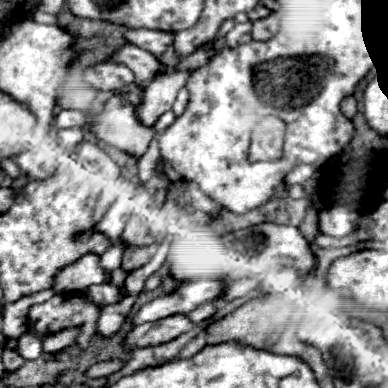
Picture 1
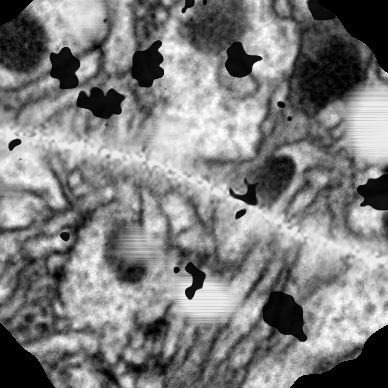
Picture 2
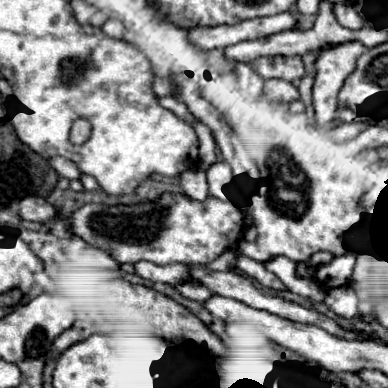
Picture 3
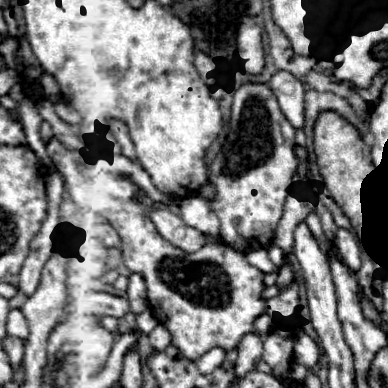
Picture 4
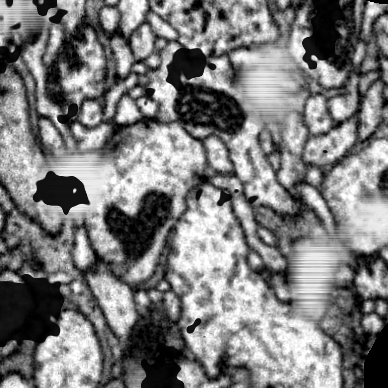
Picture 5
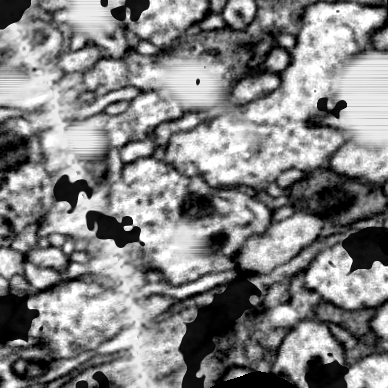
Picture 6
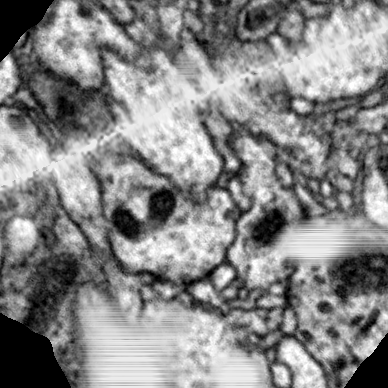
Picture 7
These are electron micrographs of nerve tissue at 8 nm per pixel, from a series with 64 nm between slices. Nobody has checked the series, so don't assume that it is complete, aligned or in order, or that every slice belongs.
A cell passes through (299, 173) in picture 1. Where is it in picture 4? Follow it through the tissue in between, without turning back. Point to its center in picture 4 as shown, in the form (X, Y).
(205, 65)

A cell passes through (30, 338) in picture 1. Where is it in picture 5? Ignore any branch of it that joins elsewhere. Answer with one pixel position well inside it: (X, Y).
(108, 15)

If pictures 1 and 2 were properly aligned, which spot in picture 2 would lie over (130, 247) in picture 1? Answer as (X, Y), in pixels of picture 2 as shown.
(181, 253)

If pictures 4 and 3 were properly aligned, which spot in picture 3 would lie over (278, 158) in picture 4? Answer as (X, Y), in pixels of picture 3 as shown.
(154, 251)

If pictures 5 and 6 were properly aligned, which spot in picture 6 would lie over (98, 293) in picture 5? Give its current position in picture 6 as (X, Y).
(288, 252)

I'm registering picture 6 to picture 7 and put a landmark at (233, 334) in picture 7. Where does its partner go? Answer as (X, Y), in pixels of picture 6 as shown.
(59, 283)

